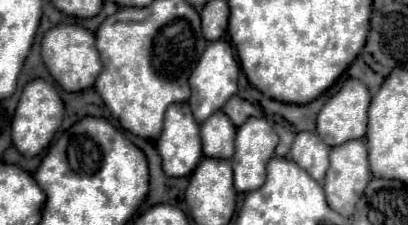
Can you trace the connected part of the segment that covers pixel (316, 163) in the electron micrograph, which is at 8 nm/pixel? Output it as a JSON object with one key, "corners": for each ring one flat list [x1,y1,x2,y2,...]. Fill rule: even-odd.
{"corners":[[298,132,290,150,290,158,304,168,314,180,322,182,328,170,330,148,314,132]]}

